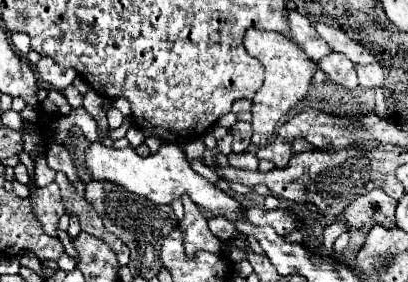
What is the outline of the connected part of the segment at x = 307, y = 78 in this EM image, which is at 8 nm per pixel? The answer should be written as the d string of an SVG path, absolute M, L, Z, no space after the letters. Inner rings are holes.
M251 27L245 33L245 49L249 55L257 57L263 65L265 65L265 81L263 87L257 91L257 95L253 97L253 143L255 145L267 145L271 135L275 133L275 127L279 123L279 119L291 109L295 107L301 99L305 99L309 87L313 85L313 75L317 73L317 63L309 61L309 57L305 57L295 43L291 43L291 39L287 39L285 35L277 33L277 31L263 31L263 29L255 29Z

